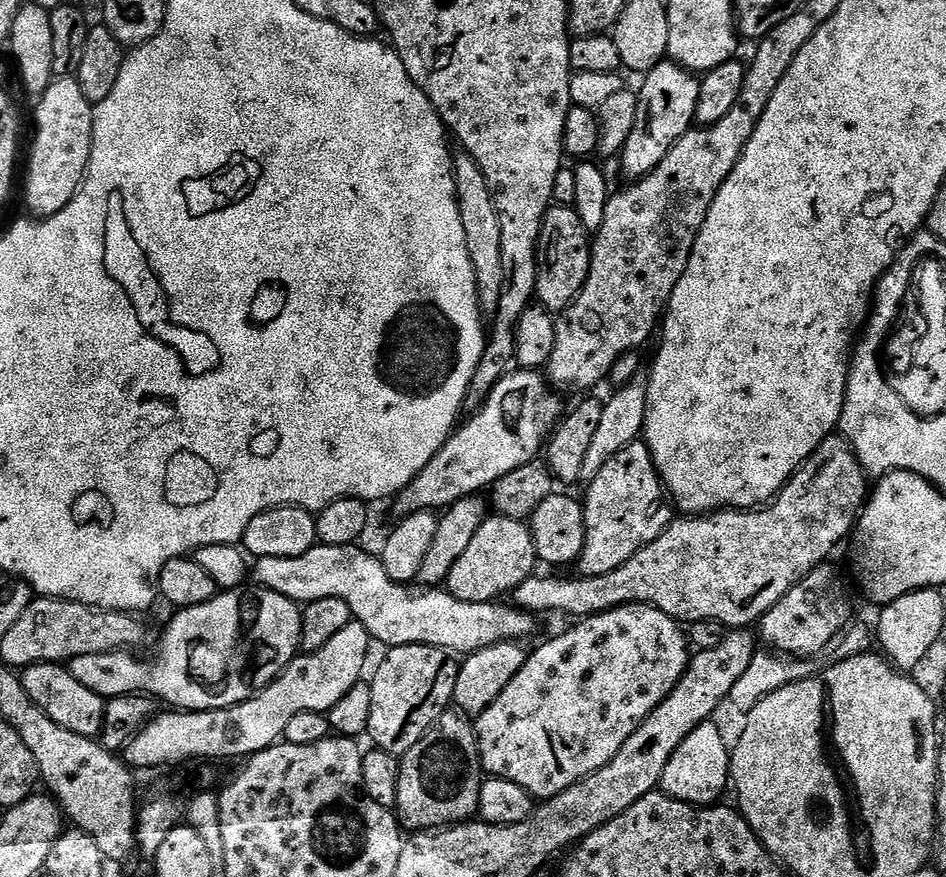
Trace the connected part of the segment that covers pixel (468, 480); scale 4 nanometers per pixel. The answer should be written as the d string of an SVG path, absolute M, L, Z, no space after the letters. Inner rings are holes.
M518 368L505 373L484 399L483 406L453 431L436 457L391 501L395 519L401 521L419 512L446 509L462 498L483 493L483 488L491 489L510 470L518 470L518 466L537 459L546 434L562 419L562 408L560 412L555 395L545 375L535 369Z

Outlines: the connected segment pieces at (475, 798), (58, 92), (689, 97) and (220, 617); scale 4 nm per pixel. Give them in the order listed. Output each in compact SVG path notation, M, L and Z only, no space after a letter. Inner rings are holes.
M456 710L441 714L432 728L400 760L398 798L395 813L405 829L439 830L445 826L471 821L480 810L480 785L482 765L480 743L476 740L473 721Z
M58 76L50 87L35 101L36 141L32 144L32 157L28 160L28 185L24 188L24 200L33 217L47 218L58 214L68 205L88 174L92 153L93 101L82 94L82 86L76 76Z
M665 62L654 66L643 77L644 85L638 88L638 118L634 118L634 130L626 138L626 146L618 157L620 168L629 181L641 180L672 147L693 127L700 93L700 80L682 66Z
M245 586L243 588L229 588L227 590L221 591L216 597L210 602L202 602L202 606L190 606L189 608L179 609L175 613L176 617L173 618L172 621L169 622L168 625L164 628L164 633L160 636L160 645L156 648L156 657L153 660L144 660L140 661L136 654L133 654L128 650L121 650L118 652L103 652L102 654L82 654L78 658L74 658L73 660L67 661L66 667L70 674L74 674L74 679L77 680L81 684L81 686L86 686L86 690L90 690L95 696L103 696L105 698L111 698L114 696L139 696L141 694L146 696L151 696L155 698L157 701L163 702L165 700L165 705L171 706L176 710L183 710L185 712L209 712L210 710L214 710L215 708L232 708L236 704L241 704L242 702L246 702L252 696L257 696L260 691L262 691L266 686L270 686L277 680L281 674L286 670L286 666L290 666L290 662L295 660L298 653L301 651L300 647L300 635L302 634L302 608L301 605L295 604L290 598L282 598L282 594L274 594L274 590L266 590L265 588L261 588L259 586Z

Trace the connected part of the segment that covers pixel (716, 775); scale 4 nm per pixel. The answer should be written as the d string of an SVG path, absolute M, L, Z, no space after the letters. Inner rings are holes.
M709 722L690 730L682 741L682 746L674 750L670 762L666 762L666 770L660 779L660 788L665 796L673 796L687 804L712 806L724 791L730 788L732 758L730 744L724 741L716 722Z

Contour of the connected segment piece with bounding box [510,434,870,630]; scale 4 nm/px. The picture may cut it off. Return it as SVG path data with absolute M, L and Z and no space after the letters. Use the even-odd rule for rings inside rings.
M839 434L827 436L818 446L818 450L811 456L796 473L788 479L782 491L764 507L759 510L721 510L702 516L691 518L673 519L670 525L661 536L654 538L654 542L647 544L630 562L622 562L618 570L610 570L610 574L598 574L597 576L577 575L576 580L559 580L556 576L540 576L532 574L526 582L522 582L510 594L510 600L517 608L523 612L541 614L540 612L565 612L572 618L583 618L586 616L597 616L599 612L608 612L612 608L620 608L623 604L648 604L651 608L657 608L672 617L677 622L687 622L689 625L699 620L716 620L723 624L728 630L744 630L755 625L779 600L784 597L791 588L806 574L810 574L819 564L825 563L829 559L828 555L839 546L840 543L849 539L850 533L855 529L856 522L860 518L860 513L870 495L870 480L864 468L858 462L856 451L848 444L848 441Z

